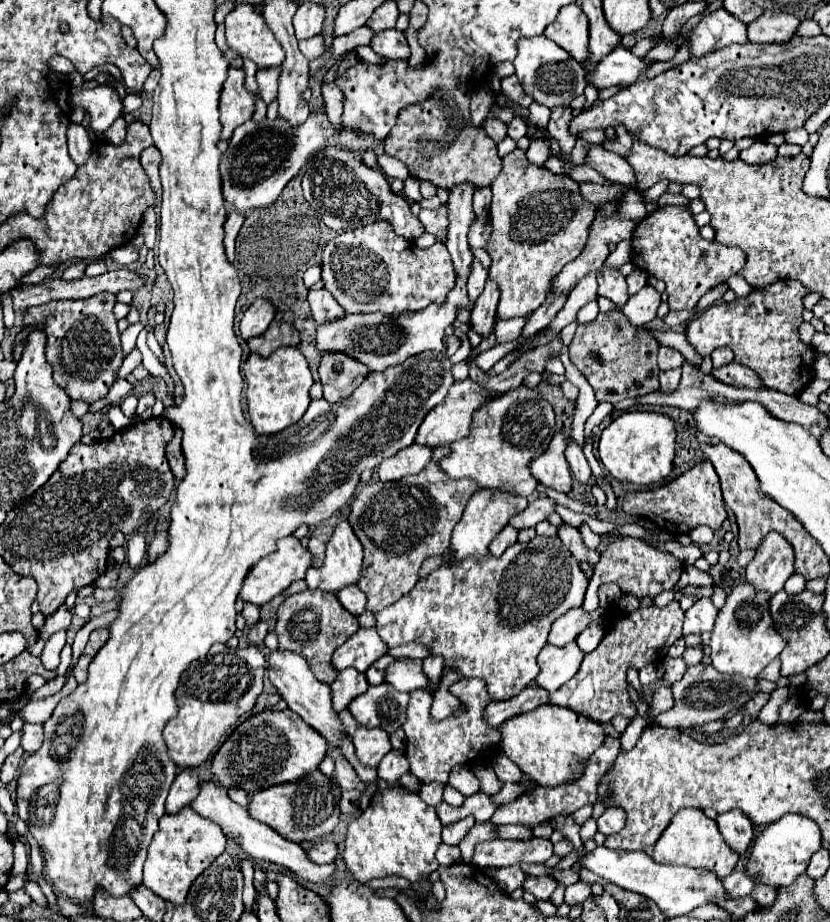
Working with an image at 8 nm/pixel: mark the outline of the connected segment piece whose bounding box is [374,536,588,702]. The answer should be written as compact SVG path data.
M536 536L528 544L516 542L498 558L466 558L458 566L442 566L434 570L424 582L420 580L410 594L404 594L398 602L386 606L386 610L374 612L376 630L390 648L406 642L424 642L424 648L430 654L444 658L444 672L458 672L462 678L474 676L484 680L490 698L500 702L518 696L538 676L540 668L536 656L548 642L552 622L570 608L582 606L586 588L586 574L582 574L580 564L560 538Z

